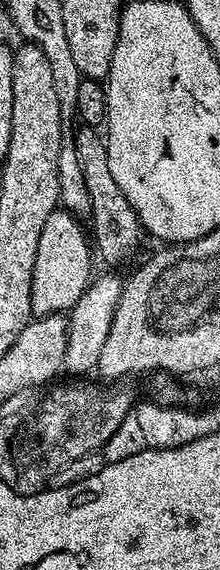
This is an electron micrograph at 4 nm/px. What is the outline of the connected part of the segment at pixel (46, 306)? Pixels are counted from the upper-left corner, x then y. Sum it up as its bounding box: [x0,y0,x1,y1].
[31,208,93,317]

